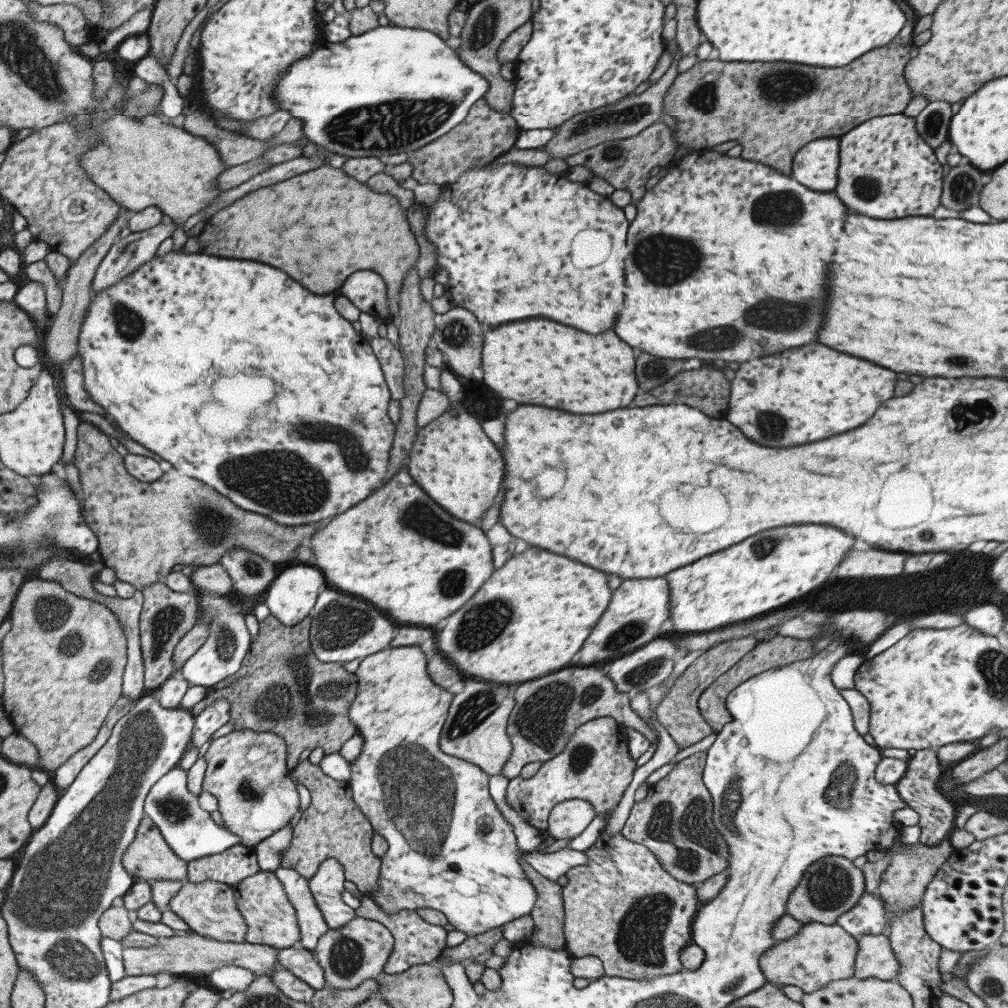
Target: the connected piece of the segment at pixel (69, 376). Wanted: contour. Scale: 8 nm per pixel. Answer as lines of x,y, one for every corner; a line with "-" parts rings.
76,354
62,368
62,392
64,398
75,408
84,413
95,412
106,414
102,406
92,402
90,394
84,388
84,368
82,368
83,358

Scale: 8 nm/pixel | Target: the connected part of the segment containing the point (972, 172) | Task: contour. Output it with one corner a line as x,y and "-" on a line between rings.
970,164
952,167
943,179
941,204
960,212
972,204
978,204
982,186
990,180
988,172
982,172

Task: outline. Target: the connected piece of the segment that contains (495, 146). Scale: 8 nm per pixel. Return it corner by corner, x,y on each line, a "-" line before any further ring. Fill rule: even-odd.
486,99
477,100
469,110
466,118
440,138
426,146
413,151
408,161
413,166
412,178
421,184
439,184
456,182
465,170
477,166
482,168
495,163
503,153
514,147
521,128
514,117
504,111
494,111

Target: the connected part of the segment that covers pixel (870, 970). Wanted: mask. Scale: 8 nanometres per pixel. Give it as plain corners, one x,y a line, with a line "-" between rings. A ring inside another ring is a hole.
865,934
858,938
854,977
894,981
898,978
899,962
890,946
890,936

